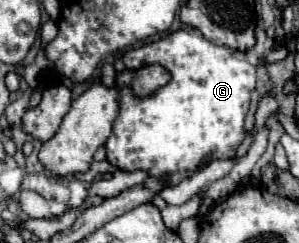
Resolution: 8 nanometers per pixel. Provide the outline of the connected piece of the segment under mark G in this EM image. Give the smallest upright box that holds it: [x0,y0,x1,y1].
[105,28,255,186]

